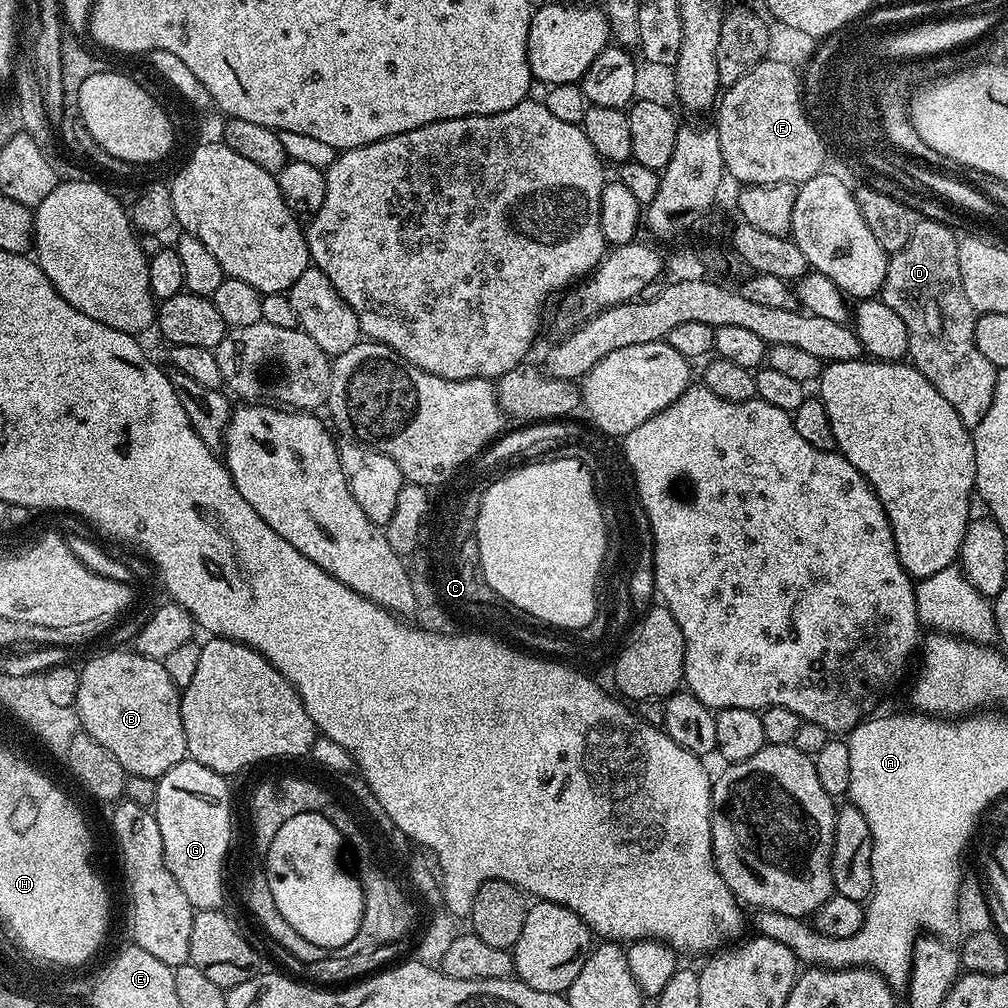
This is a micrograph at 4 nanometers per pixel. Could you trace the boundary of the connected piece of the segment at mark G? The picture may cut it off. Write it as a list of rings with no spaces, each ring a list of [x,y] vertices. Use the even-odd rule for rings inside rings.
[[[185,758],[156,781],[154,811],[158,830],[162,830],[162,850],[174,882],[182,886],[182,894],[190,898],[193,909],[220,908],[224,900],[224,859],[232,844],[232,796],[229,781],[194,759]]]

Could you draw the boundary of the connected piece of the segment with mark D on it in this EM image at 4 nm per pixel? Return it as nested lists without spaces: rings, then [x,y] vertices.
[[[917,219],[914,226],[914,234],[910,234],[910,242],[906,242],[906,246],[902,246],[902,250],[891,253],[888,257],[888,269],[886,270],[886,278],[884,285],[879,290],[879,299],[886,302],[886,306],[890,306],[890,310],[894,310],[894,314],[898,314],[898,318],[902,318],[902,322],[906,322],[906,334],[910,334],[910,346],[908,347],[908,356],[913,364],[924,377],[930,381],[931,385],[941,394],[942,398],[946,398],[946,402],[954,407],[955,413],[958,414],[965,426],[969,430],[974,430],[977,424],[986,416],[987,410],[993,404],[994,386],[997,384],[998,370],[993,366],[992,362],[987,361],[982,353],[978,351],[978,342],[974,342],[974,326],[976,325],[977,312],[974,306],[970,306],[970,301],[966,298],[966,290],[962,287],[962,270],[958,270],[958,236],[952,233],[946,225],[940,220],[924,220]]]

